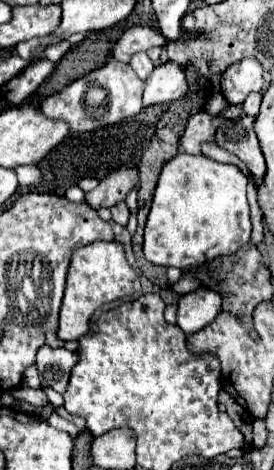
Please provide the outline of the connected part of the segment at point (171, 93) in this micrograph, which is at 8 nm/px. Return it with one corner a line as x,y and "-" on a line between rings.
166,61
156,65
146,79
144,107
156,103
172,103
176,99
182,99
186,93
188,93
188,83
184,69
180,69
180,65
172,61

